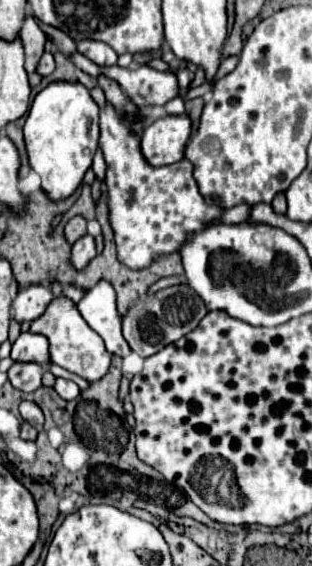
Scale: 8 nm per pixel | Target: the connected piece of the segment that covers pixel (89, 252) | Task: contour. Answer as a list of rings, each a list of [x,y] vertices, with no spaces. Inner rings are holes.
[[[82,236],[78,242],[72,244],[72,254],[70,254],[70,266],[78,272],[82,272],[82,268],[86,268],[86,264],[90,264],[90,260],[96,256],[96,248],[94,248],[94,238],[92,236]]]

